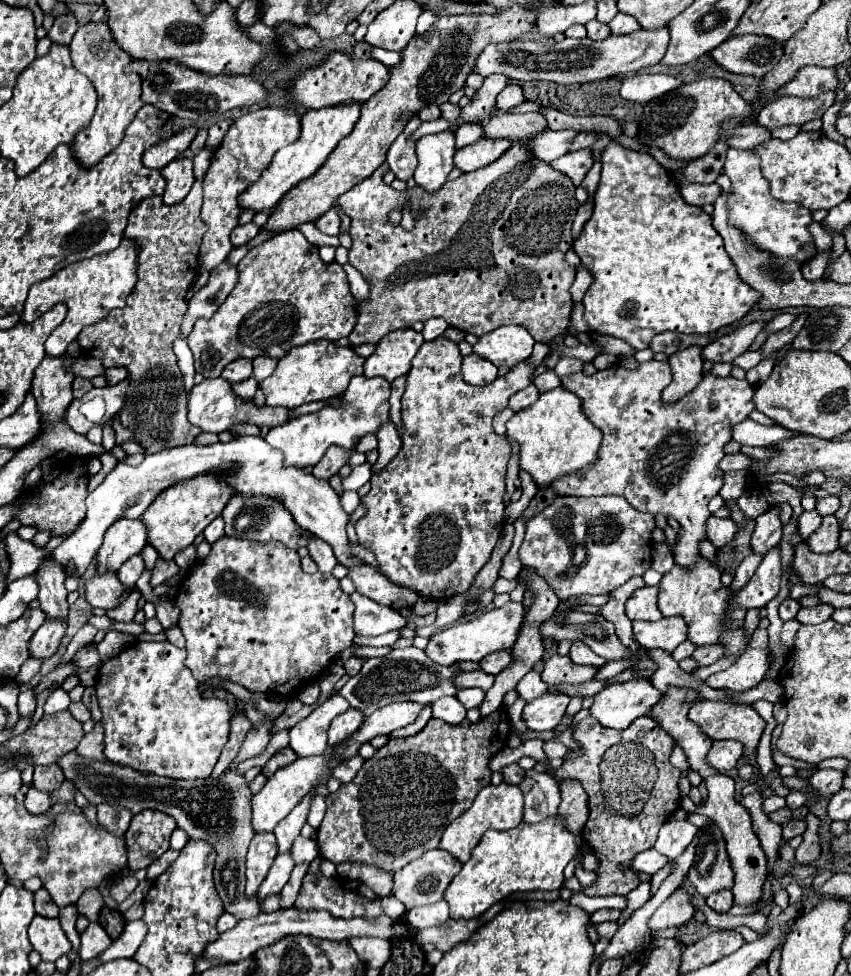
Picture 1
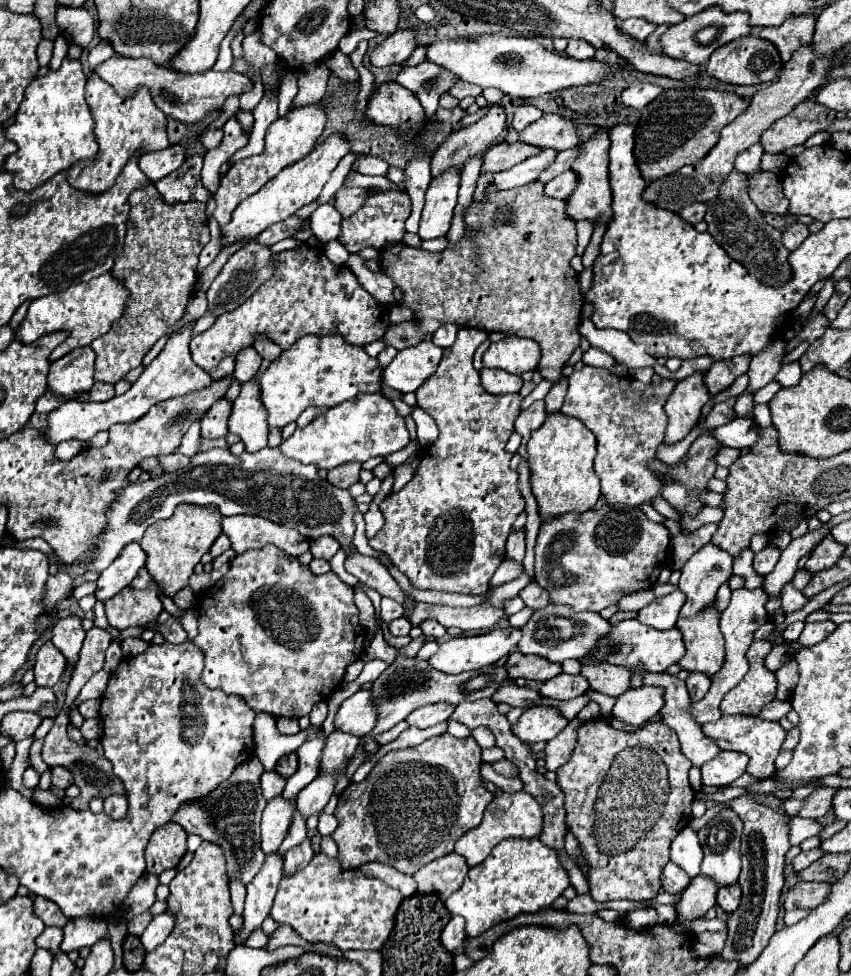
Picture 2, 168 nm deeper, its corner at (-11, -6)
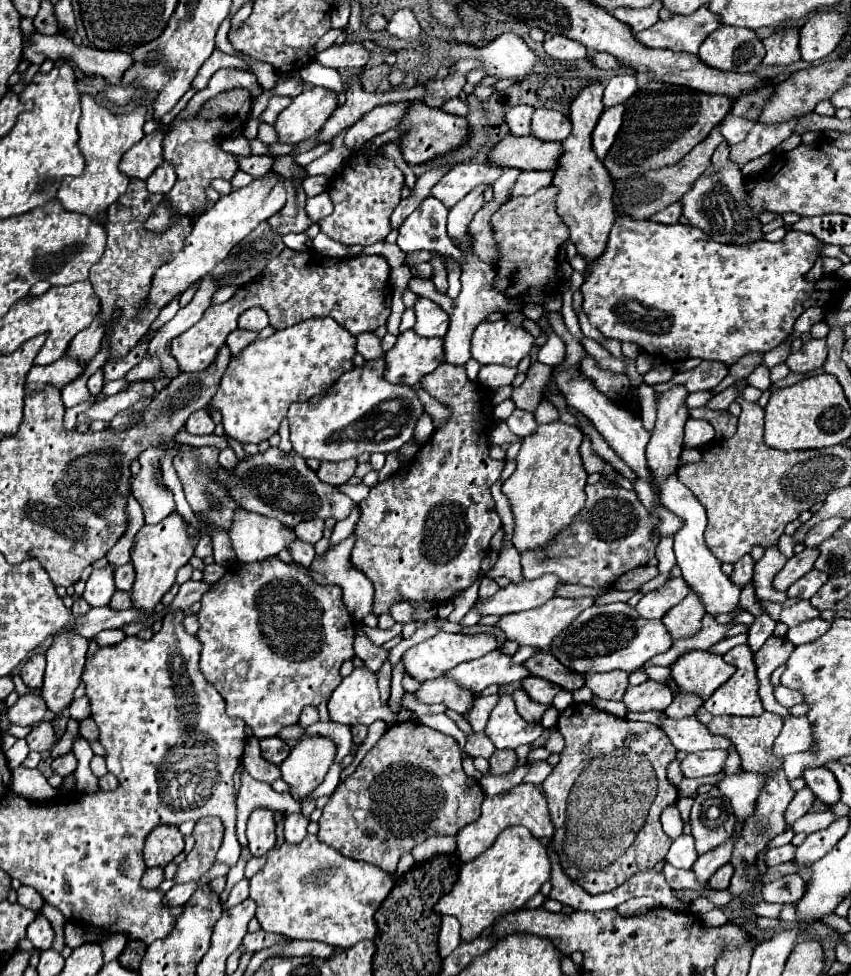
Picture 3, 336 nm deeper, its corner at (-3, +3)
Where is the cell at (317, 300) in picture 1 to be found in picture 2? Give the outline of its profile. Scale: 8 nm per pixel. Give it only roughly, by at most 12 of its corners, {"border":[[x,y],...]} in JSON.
{"border":[[304,244],[272,280],[192,338],[212,380],[266,334],[364,346],[390,308],[346,266]]}

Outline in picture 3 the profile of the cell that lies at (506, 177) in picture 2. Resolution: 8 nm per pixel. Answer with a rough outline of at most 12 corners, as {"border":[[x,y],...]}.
{"border":[[460,163],[432,195],[452,209],[476,185],[494,185],[502,167]]}

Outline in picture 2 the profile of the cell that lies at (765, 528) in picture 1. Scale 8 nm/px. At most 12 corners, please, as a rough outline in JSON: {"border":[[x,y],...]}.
{"border":[[764,548],[754,556],[754,570],[760,576],[774,570],[780,550]]}

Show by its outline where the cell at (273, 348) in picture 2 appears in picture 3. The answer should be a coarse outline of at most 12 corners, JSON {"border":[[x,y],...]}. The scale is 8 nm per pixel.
{"border":[[252,307],[238,319],[240,329],[268,327],[268,315]]}

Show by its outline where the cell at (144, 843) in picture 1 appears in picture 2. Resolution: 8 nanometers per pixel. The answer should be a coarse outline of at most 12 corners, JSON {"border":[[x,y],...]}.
{"border":[[168,822],[146,846],[150,874],[176,868],[186,854],[186,832]]}

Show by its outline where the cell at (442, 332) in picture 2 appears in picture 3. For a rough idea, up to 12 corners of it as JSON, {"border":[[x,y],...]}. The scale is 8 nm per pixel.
{"border":[[418,296],[414,303],[420,337],[444,337],[448,315],[436,303]]}

